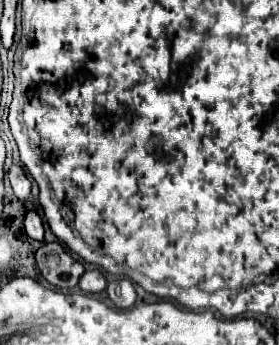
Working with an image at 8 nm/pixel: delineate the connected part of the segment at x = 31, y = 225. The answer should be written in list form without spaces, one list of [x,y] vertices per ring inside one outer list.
[[[28,209],[26,211],[26,233],[36,239],[36,241],[42,241],[44,239],[44,223],[42,223],[42,217],[34,211],[34,209]]]

